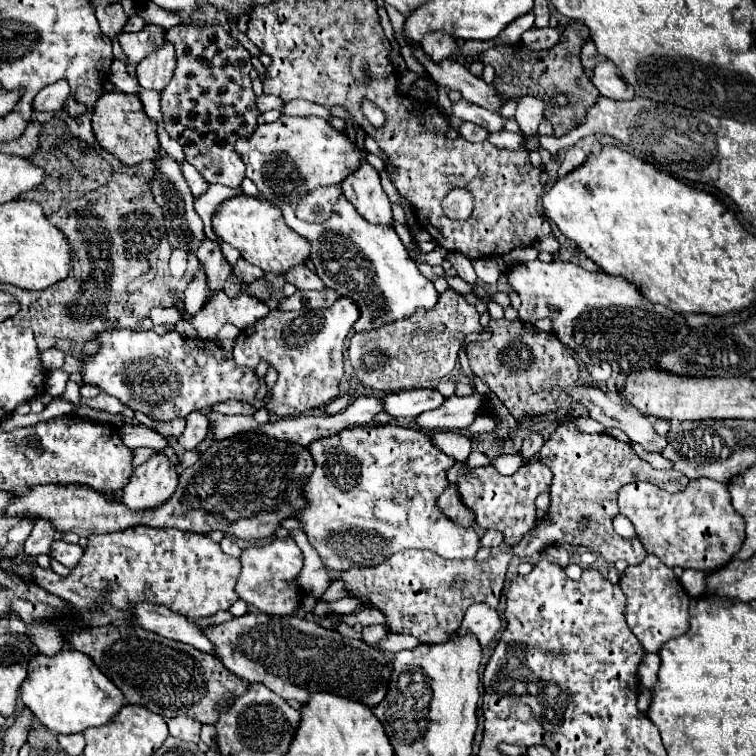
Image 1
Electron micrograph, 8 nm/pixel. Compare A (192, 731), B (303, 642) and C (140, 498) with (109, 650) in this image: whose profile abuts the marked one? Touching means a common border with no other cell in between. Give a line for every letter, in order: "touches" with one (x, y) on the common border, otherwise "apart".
A: touches (186, 716)
B: touches (230, 670)
C: apart

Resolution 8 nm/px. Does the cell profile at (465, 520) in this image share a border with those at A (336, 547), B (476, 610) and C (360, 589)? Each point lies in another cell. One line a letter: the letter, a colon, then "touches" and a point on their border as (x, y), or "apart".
A: touches (446, 515)
B: apart
C: apart

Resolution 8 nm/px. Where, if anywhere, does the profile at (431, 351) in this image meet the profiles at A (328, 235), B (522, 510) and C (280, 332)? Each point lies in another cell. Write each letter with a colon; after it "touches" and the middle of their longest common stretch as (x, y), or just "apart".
A: touches (400, 318)
B: apart
C: touches (347, 338)

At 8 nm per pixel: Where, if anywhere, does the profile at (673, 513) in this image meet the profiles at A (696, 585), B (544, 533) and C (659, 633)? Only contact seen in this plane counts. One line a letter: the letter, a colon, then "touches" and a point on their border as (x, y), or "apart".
A: touches (697, 570)
B: touches (651, 484)
C: touches (660, 560)

